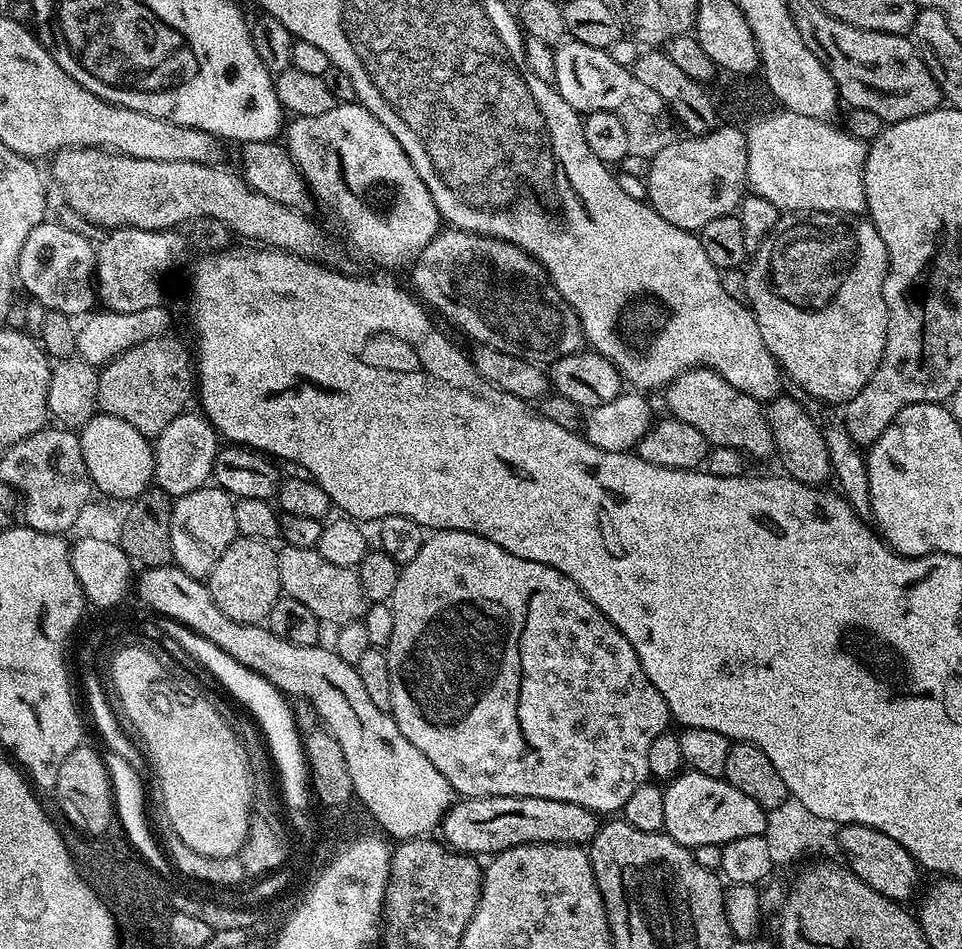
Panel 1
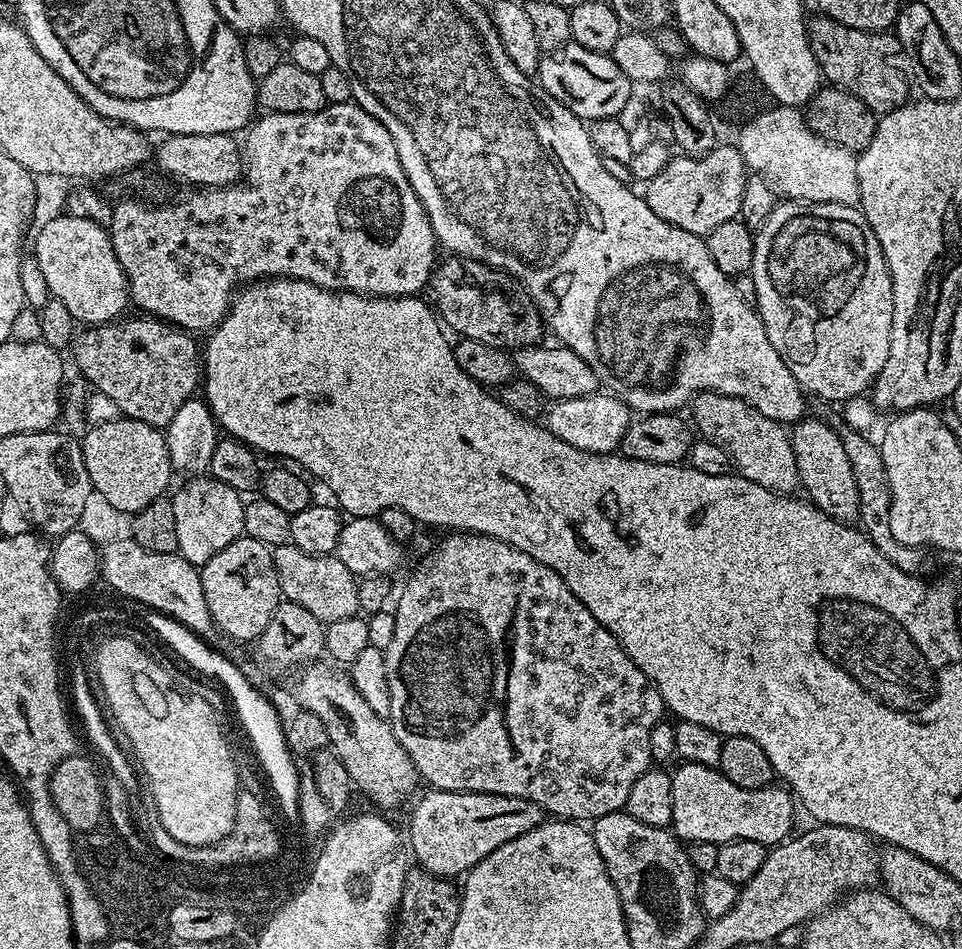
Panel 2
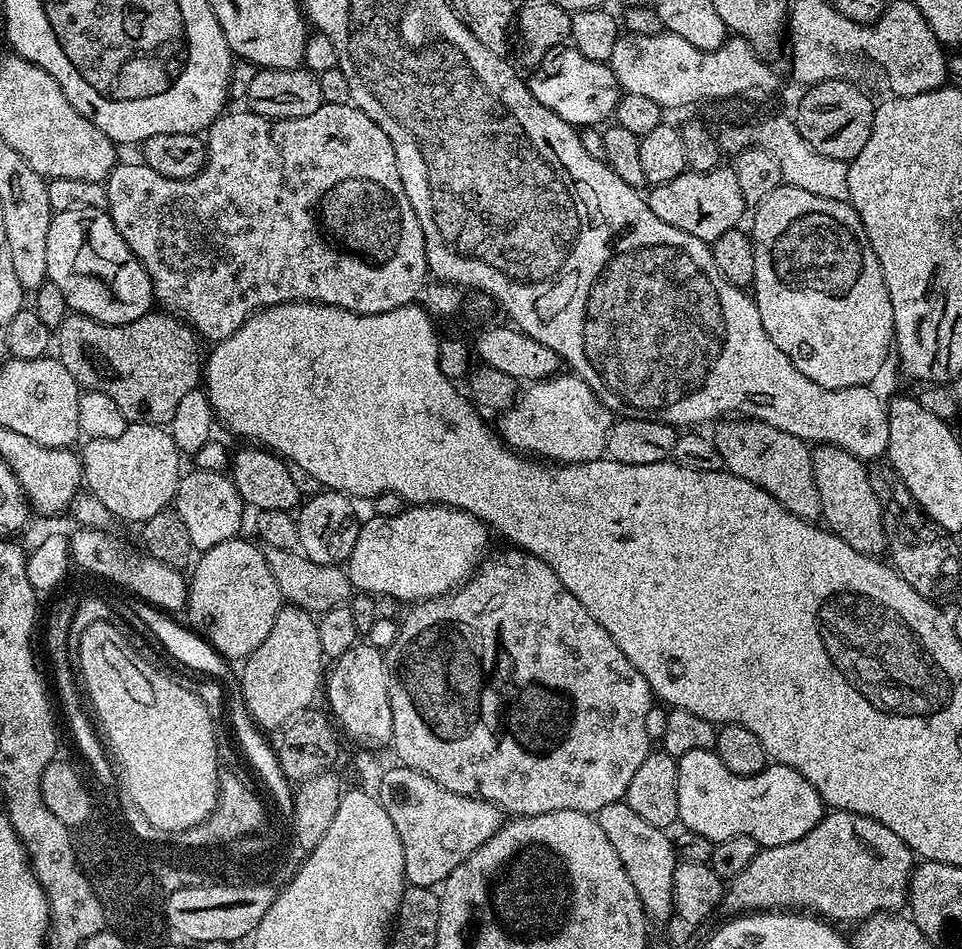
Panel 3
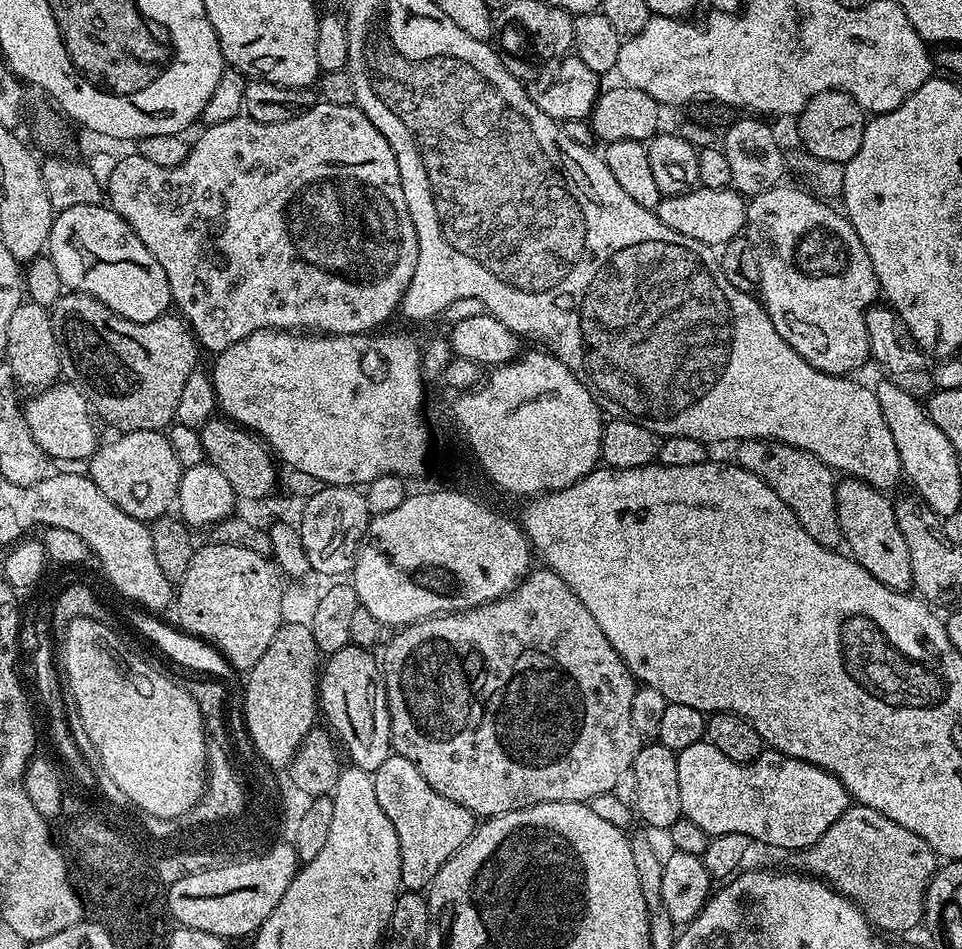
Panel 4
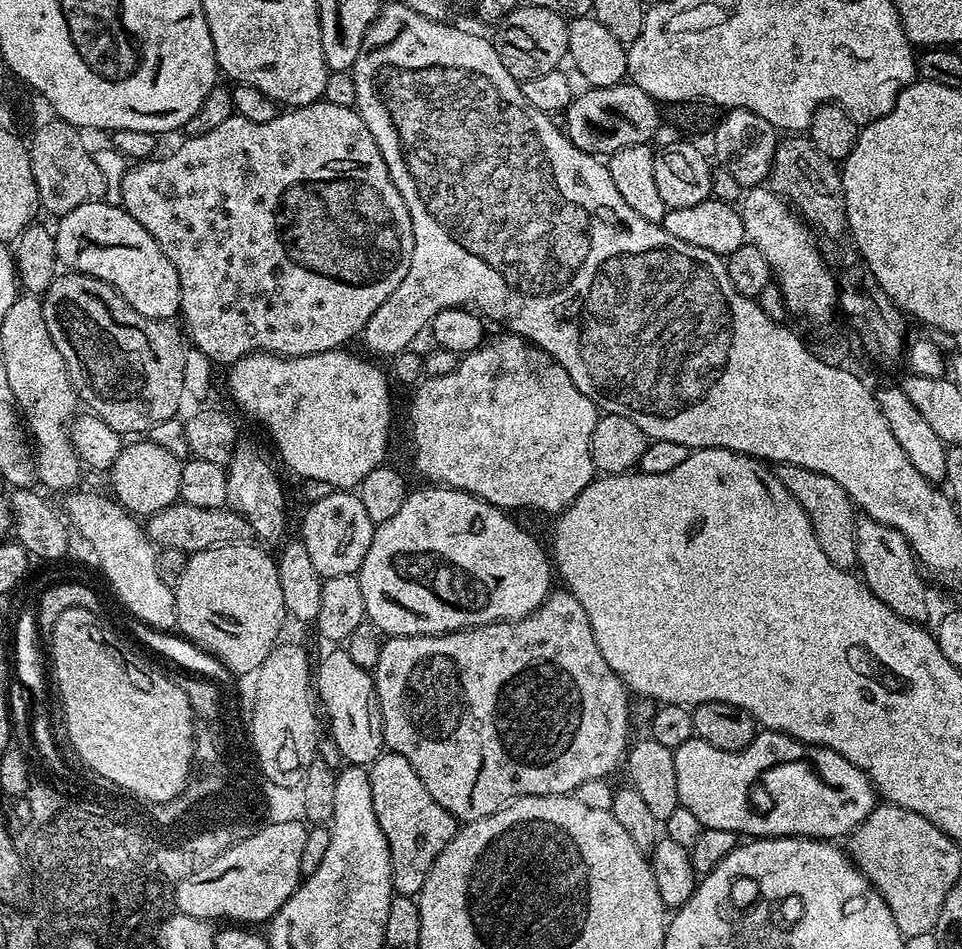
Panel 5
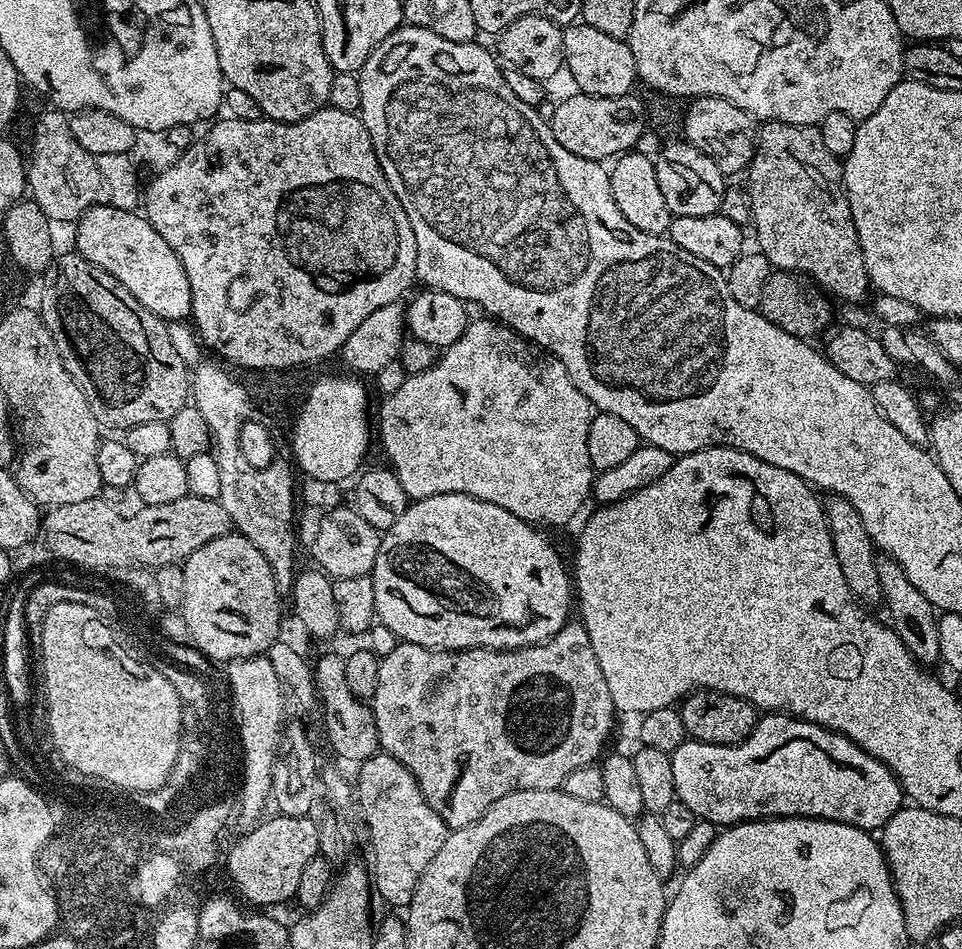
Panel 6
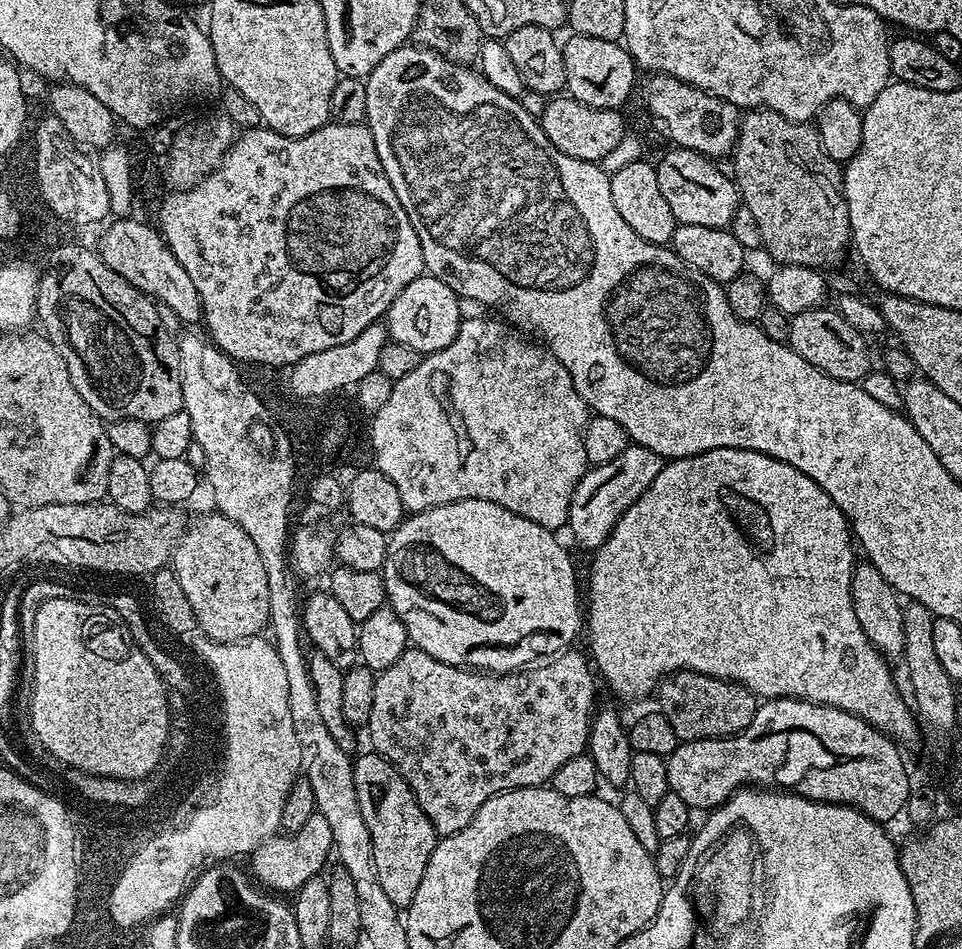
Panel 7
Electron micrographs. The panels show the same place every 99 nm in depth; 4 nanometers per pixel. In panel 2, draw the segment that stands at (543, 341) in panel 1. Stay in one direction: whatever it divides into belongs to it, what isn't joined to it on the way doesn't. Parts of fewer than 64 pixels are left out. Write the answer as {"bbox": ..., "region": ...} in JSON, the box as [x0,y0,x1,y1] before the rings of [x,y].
{"bbox":[430,255,546,350],"region":[[[449,255],[444,259],[441,259],[434,269],[434,275],[430,281],[430,292],[436,295],[434,308],[439,319],[449,329],[452,327],[457,332],[455,334],[457,337],[486,342],[491,348],[505,350],[530,348],[543,341],[540,339],[543,338],[544,332],[546,336],[546,321],[537,310],[535,302],[528,297],[527,292],[523,291],[512,277],[505,276],[497,268],[491,268],[488,264],[471,260],[465,256]]]}

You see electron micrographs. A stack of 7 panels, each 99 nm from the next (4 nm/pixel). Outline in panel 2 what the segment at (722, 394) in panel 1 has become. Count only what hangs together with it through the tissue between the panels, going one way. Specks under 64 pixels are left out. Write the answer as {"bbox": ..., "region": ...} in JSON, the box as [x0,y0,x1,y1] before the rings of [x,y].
{"bbox":[690,392,800,494],"region":[[[699,392],[691,402],[690,411],[695,431],[728,455],[735,475],[758,482],[758,486],[766,486],[771,492],[792,494],[800,488],[798,462],[794,462],[792,437],[785,425],[766,418],[766,414],[754,410],[745,400],[723,396],[721,392]]]}

